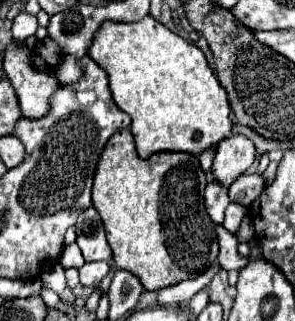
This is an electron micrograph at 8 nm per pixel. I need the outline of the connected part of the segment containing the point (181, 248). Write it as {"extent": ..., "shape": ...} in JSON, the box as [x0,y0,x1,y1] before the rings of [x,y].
{"extent":[93,129,217,291],"shape":[[[119,129],[113,133],[95,169],[93,207],[103,219],[115,267],[135,273],[141,279],[141,285],[149,291],[175,285],[183,279],[193,279],[203,271],[203,267],[209,267],[217,259],[217,233],[205,211],[205,185],[205,171],[195,155],[161,151],[141,159],[133,147],[133,135],[129,129]]]}

